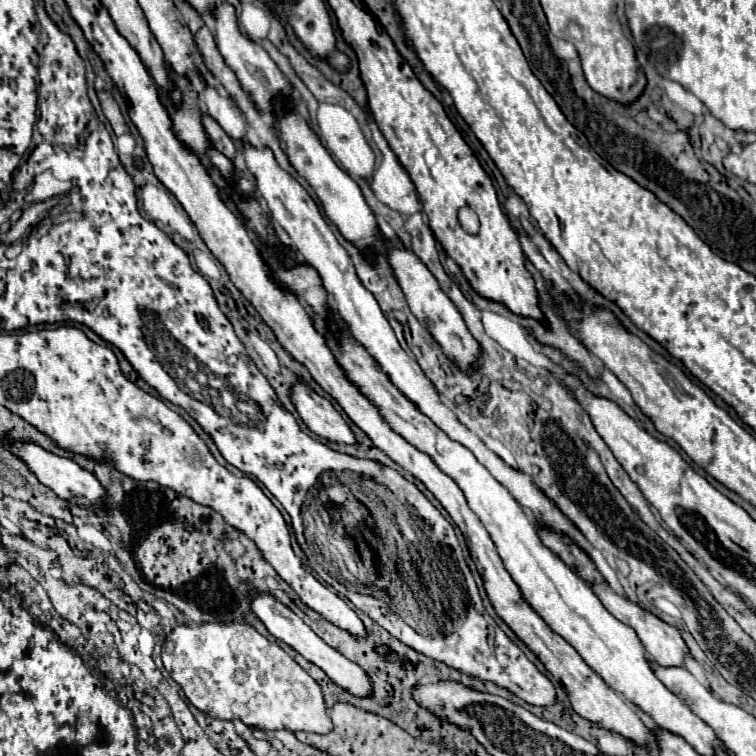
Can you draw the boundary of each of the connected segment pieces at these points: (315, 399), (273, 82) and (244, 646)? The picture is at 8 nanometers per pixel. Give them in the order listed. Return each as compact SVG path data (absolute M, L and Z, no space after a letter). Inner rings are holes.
M300 380L292 384L290 400L310 432L328 438L332 442L342 442L342 444L356 442L352 430L348 428L344 418L336 412L336 408L326 398L318 396L306 382Z
M220 2L214 6L212 10L212 20L214 20L214 32L216 32L216 44L220 54L224 56L226 64L236 72L242 88L248 92L248 96L264 110L264 112L272 112L270 100L276 94L290 94L288 90L288 82L284 78L284 74L278 70L278 66L274 64L274 60L268 56L268 52L258 46L256 42L252 42L248 36L242 34L240 26L238 26L238 16L236 16L236 8L230 2Z
M180 624L176 626L162 644L162 662L166 672L182 686L186 698L202 712L222 720L240 720L246 726L258 726L262 730L288 728L292 732L306 730L316 734L328 734L332 720L328 716L322 690L276 642L264 638L250 624Z

